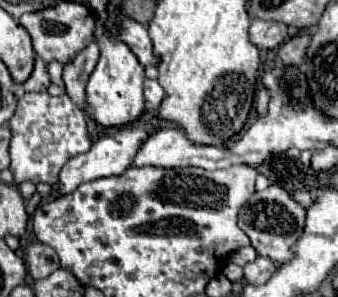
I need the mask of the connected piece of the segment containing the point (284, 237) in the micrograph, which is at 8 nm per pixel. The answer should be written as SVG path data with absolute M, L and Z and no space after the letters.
M269 185L265 191L249 197L249 203L245 203L245 207L241 209L239 223L259 255L267 255L275 263L287 263L289 259L293 259L293 245L305 229L305 213L307 209L301 207L283 187Z

